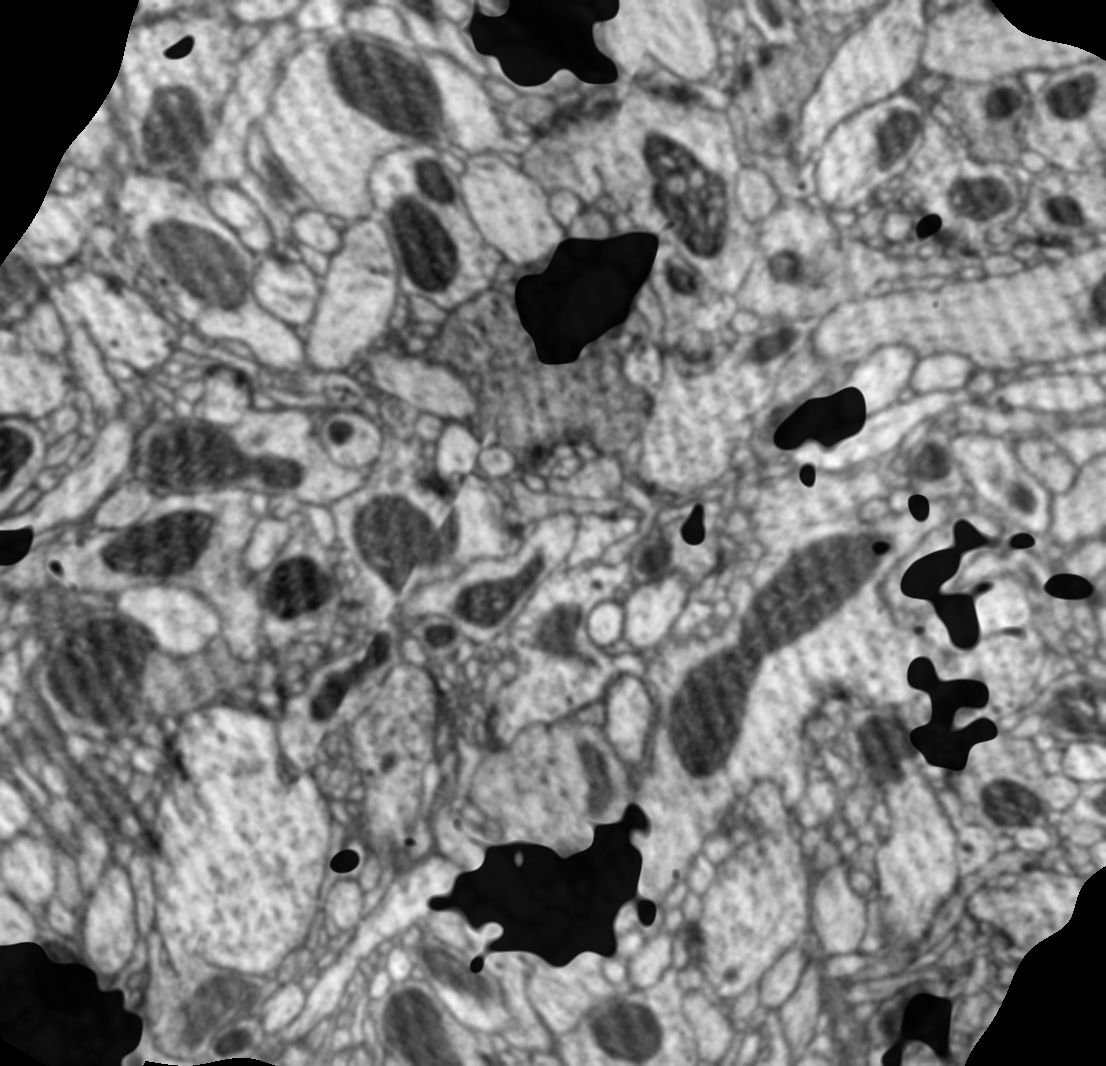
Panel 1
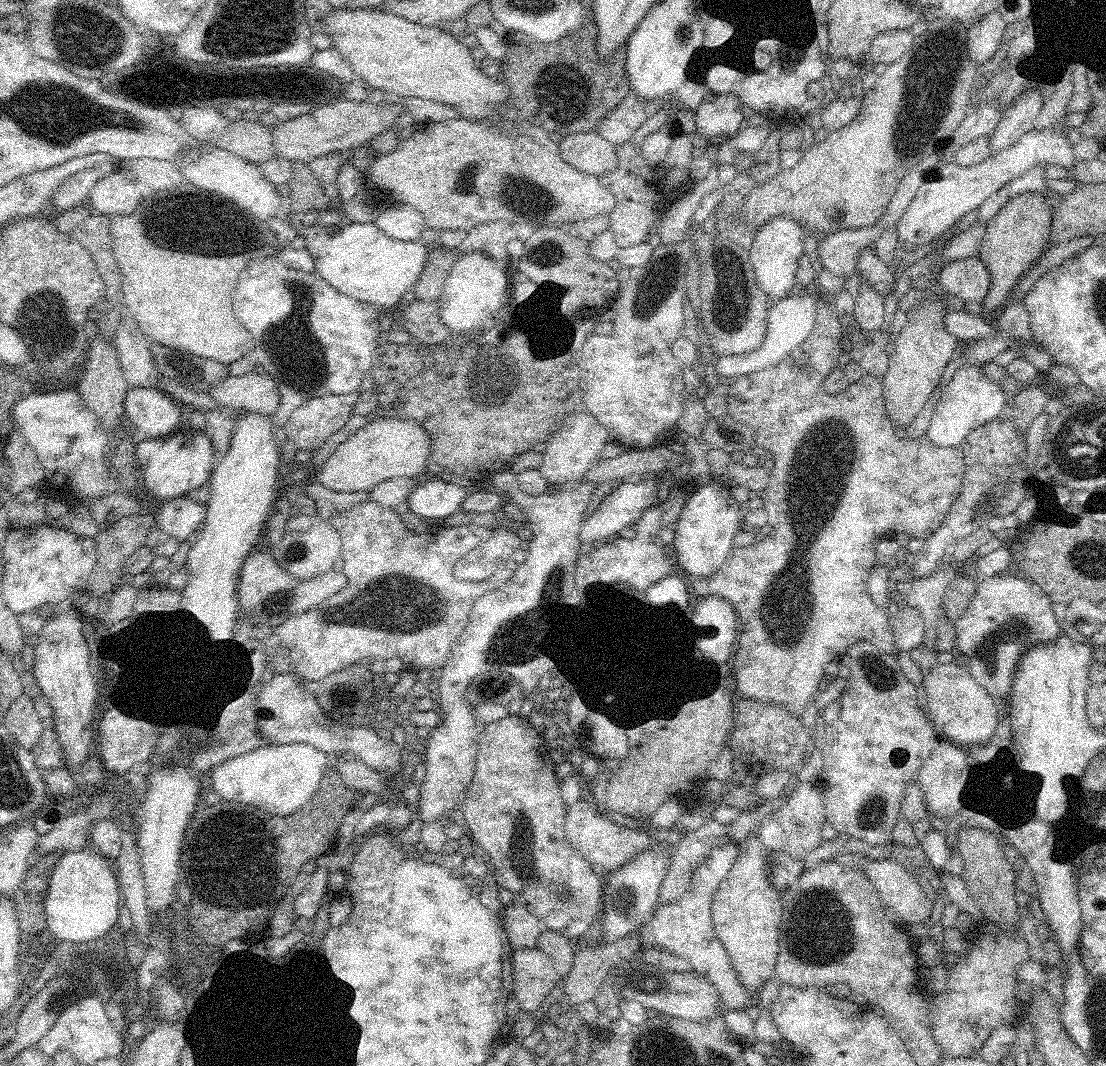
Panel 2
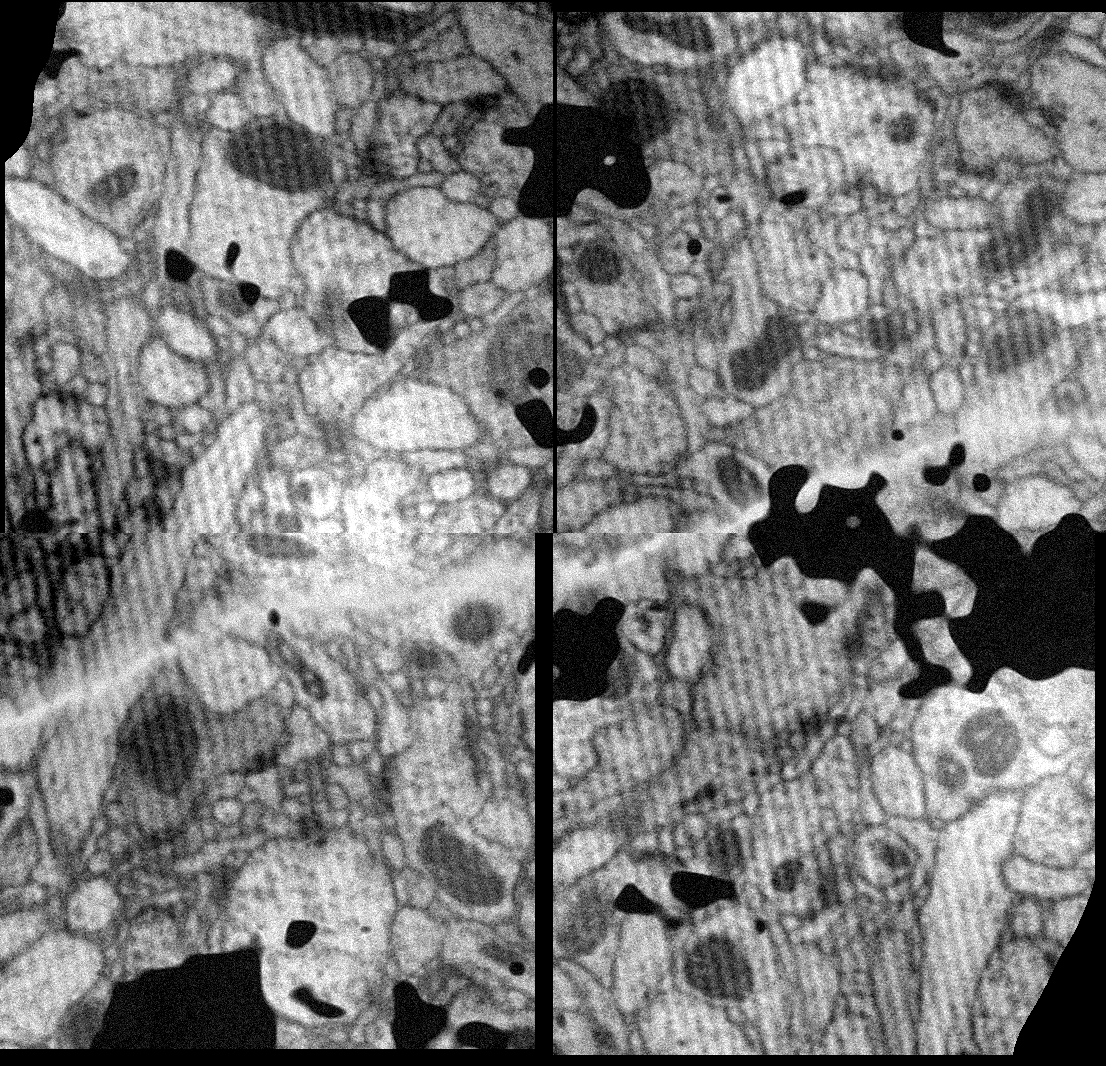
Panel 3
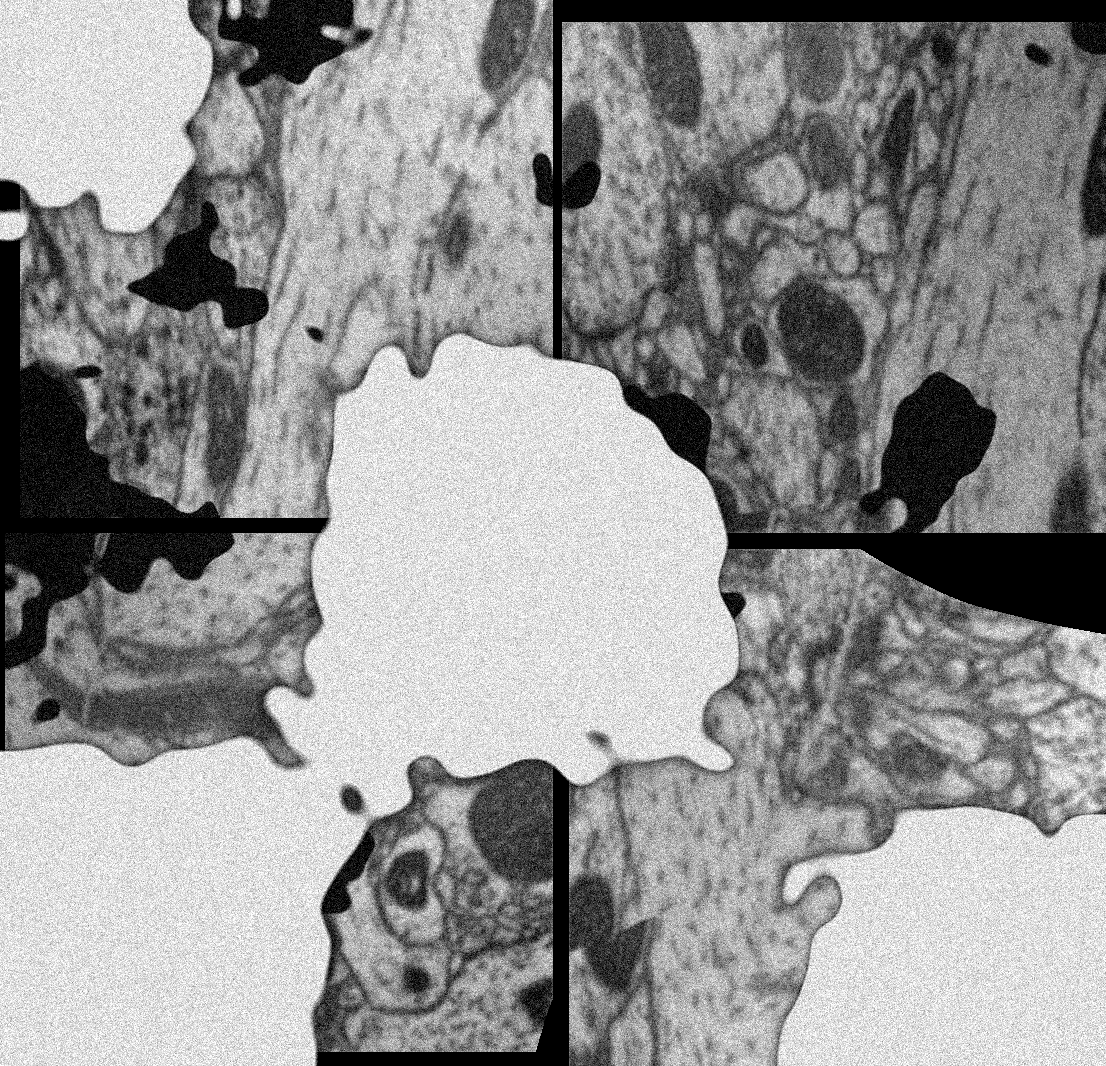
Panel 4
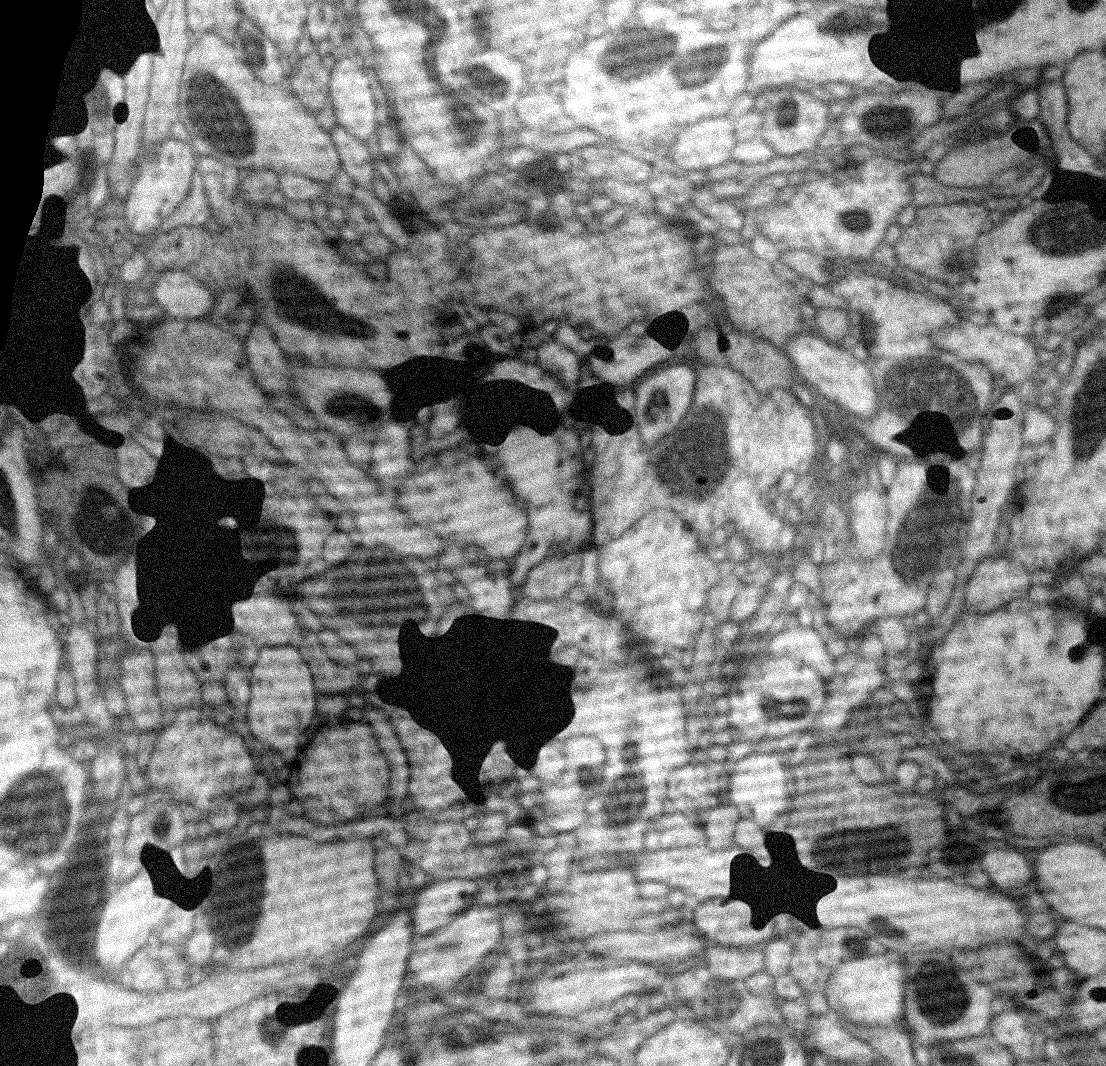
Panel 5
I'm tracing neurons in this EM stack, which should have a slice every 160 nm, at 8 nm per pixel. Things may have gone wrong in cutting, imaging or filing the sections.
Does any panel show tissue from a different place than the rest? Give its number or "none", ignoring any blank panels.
4

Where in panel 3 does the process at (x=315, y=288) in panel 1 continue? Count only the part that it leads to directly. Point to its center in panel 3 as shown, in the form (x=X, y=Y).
(x=167, y=380)

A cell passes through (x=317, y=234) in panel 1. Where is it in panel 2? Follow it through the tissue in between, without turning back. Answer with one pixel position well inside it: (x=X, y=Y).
(x=257, y=392)

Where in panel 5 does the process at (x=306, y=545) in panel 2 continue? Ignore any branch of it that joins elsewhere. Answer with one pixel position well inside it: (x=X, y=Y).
(x=545, y=762)

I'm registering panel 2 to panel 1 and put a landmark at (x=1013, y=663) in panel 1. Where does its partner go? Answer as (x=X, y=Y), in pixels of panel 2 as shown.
(x=1011, y=437)

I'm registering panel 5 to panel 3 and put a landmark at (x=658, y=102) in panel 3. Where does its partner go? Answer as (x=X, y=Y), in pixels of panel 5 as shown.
(x=78, y=512)

